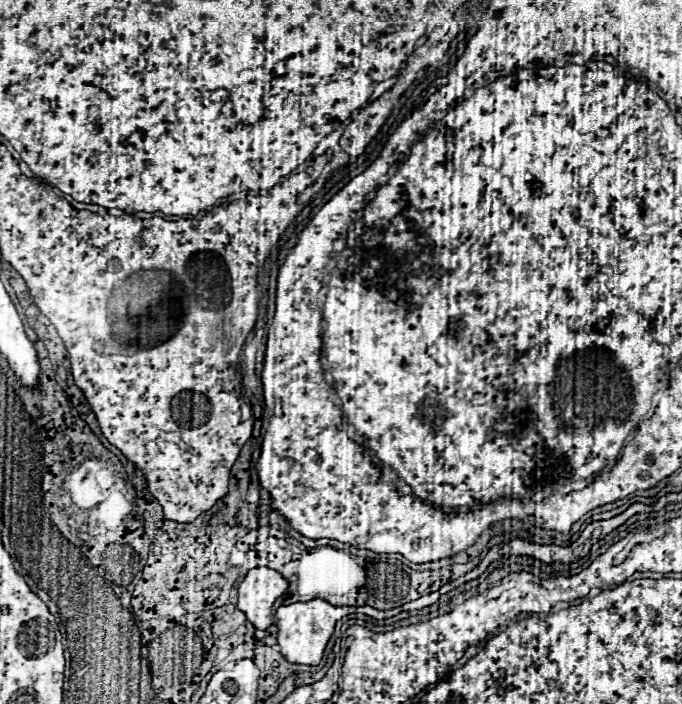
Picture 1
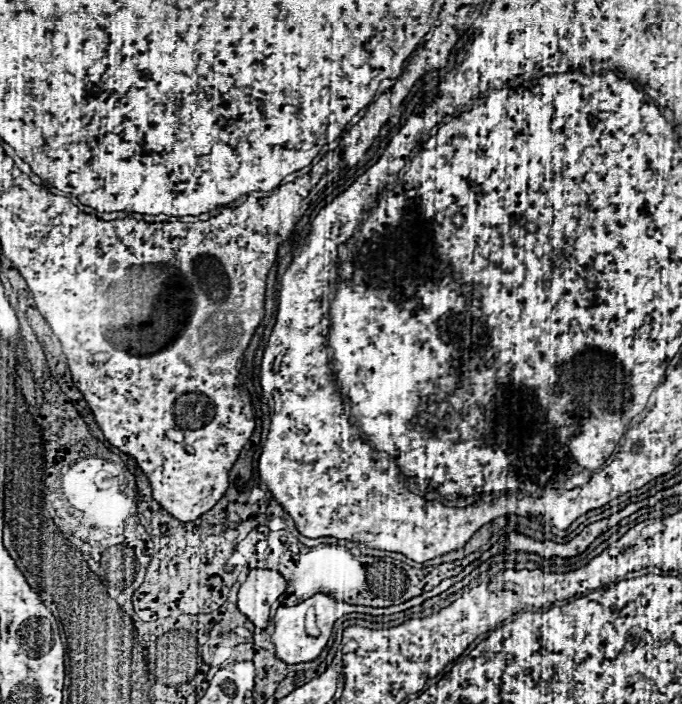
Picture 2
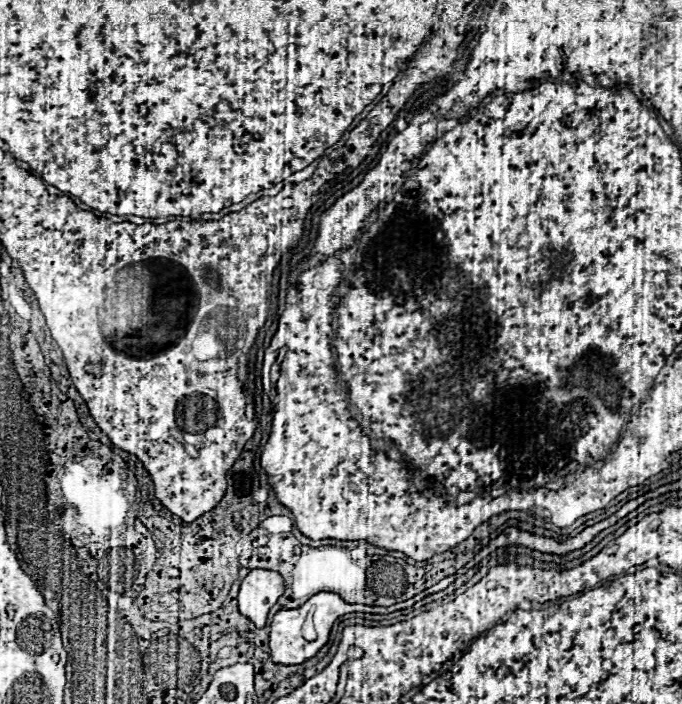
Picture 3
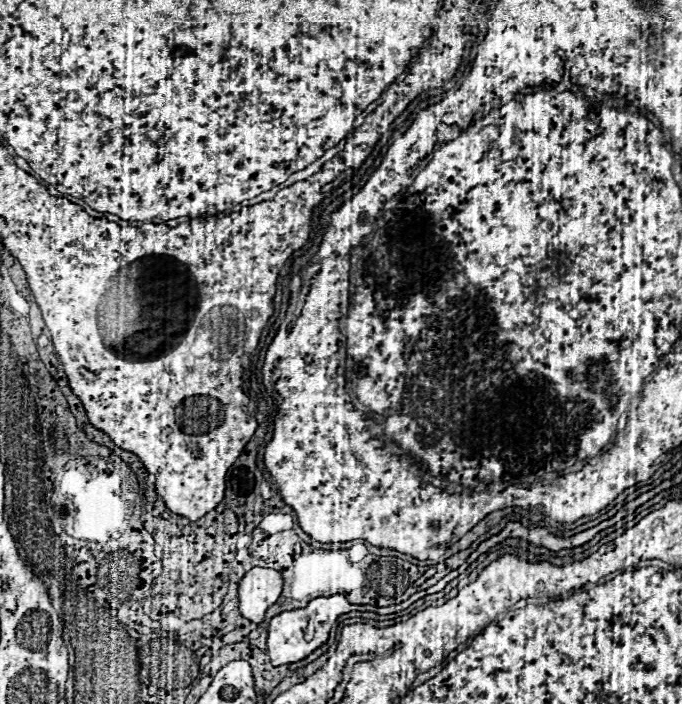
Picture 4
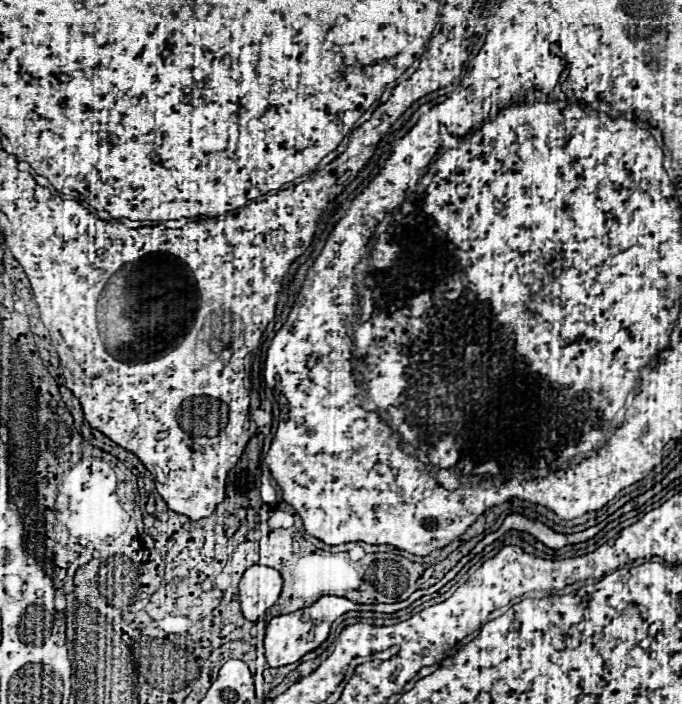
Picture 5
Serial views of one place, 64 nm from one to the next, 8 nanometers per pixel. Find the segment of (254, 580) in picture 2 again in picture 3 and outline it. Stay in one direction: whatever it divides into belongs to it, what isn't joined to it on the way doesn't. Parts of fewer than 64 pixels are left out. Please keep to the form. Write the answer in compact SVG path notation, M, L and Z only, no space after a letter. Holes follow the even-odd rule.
M254 568L242 580L238 592L238 610L242 616L250 618L258 628L266 624L268 610L284 594L284 580L274 570Z

